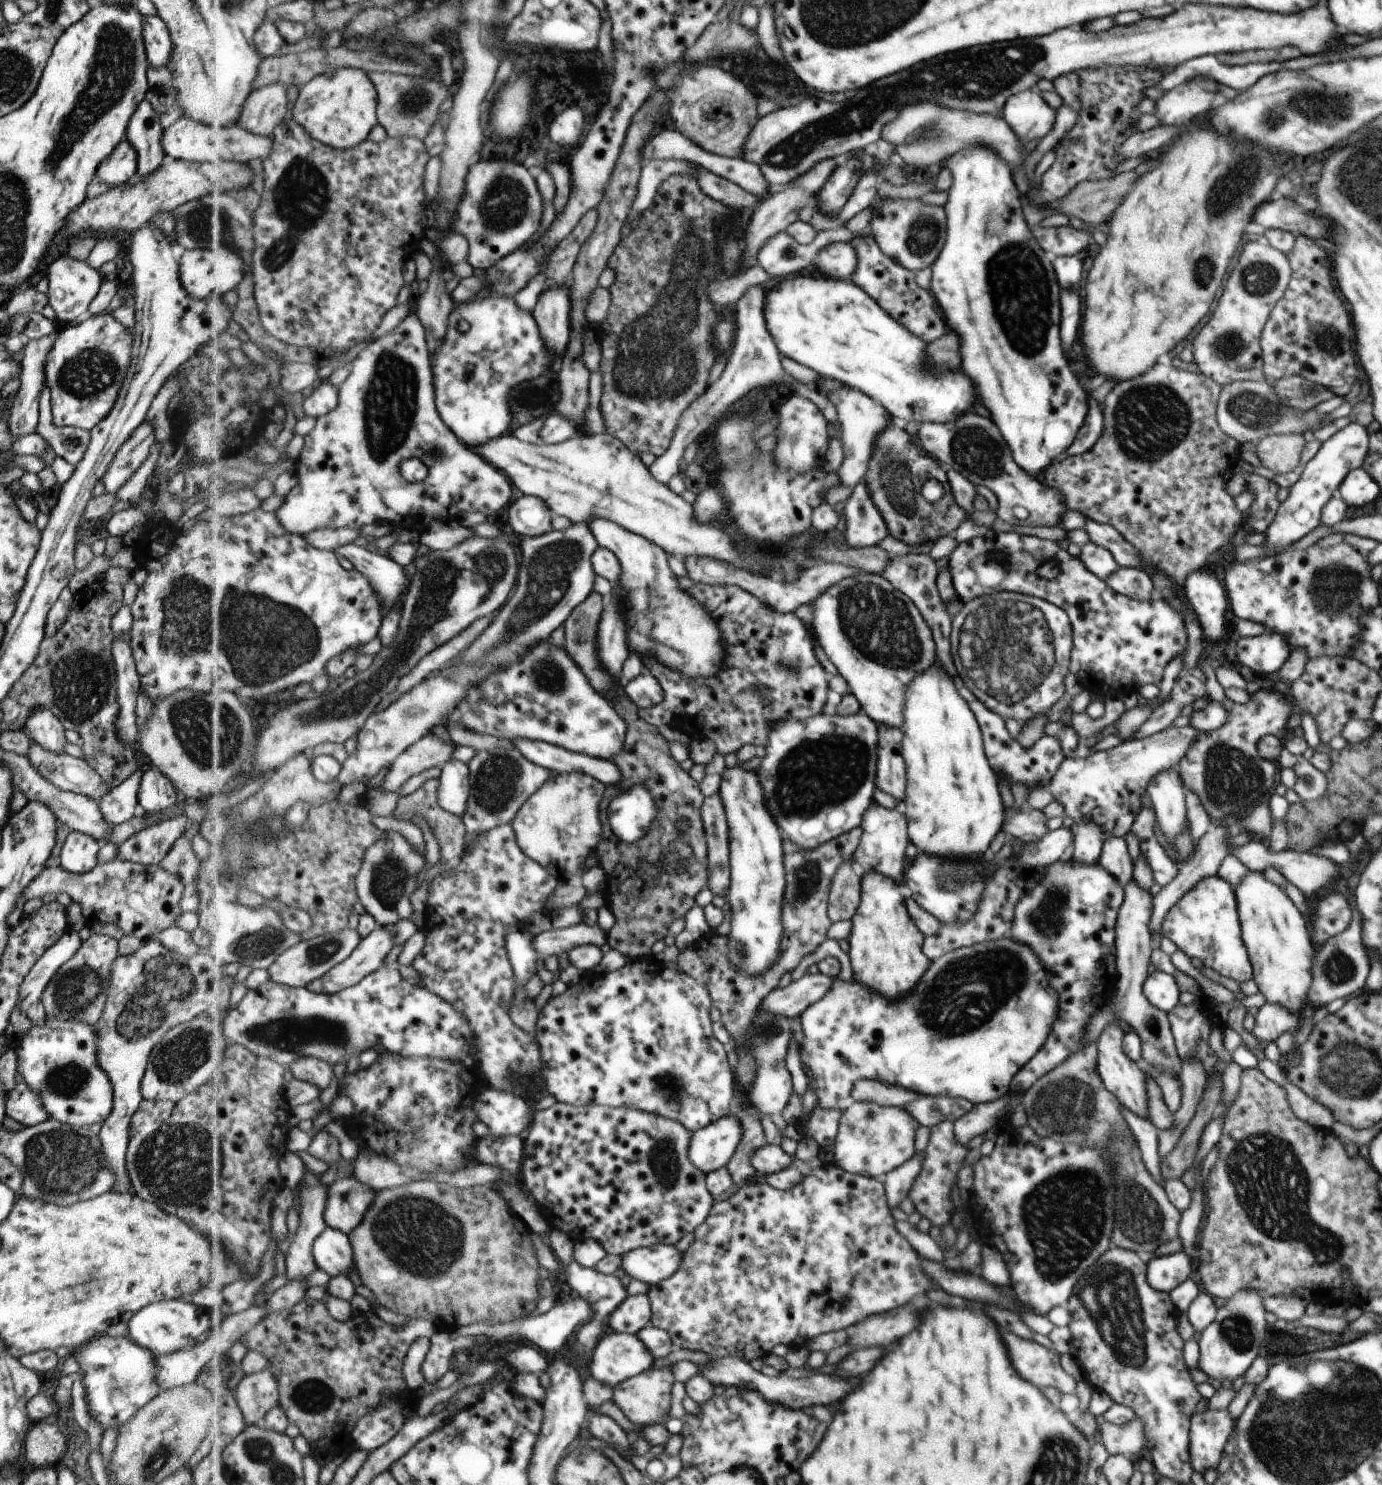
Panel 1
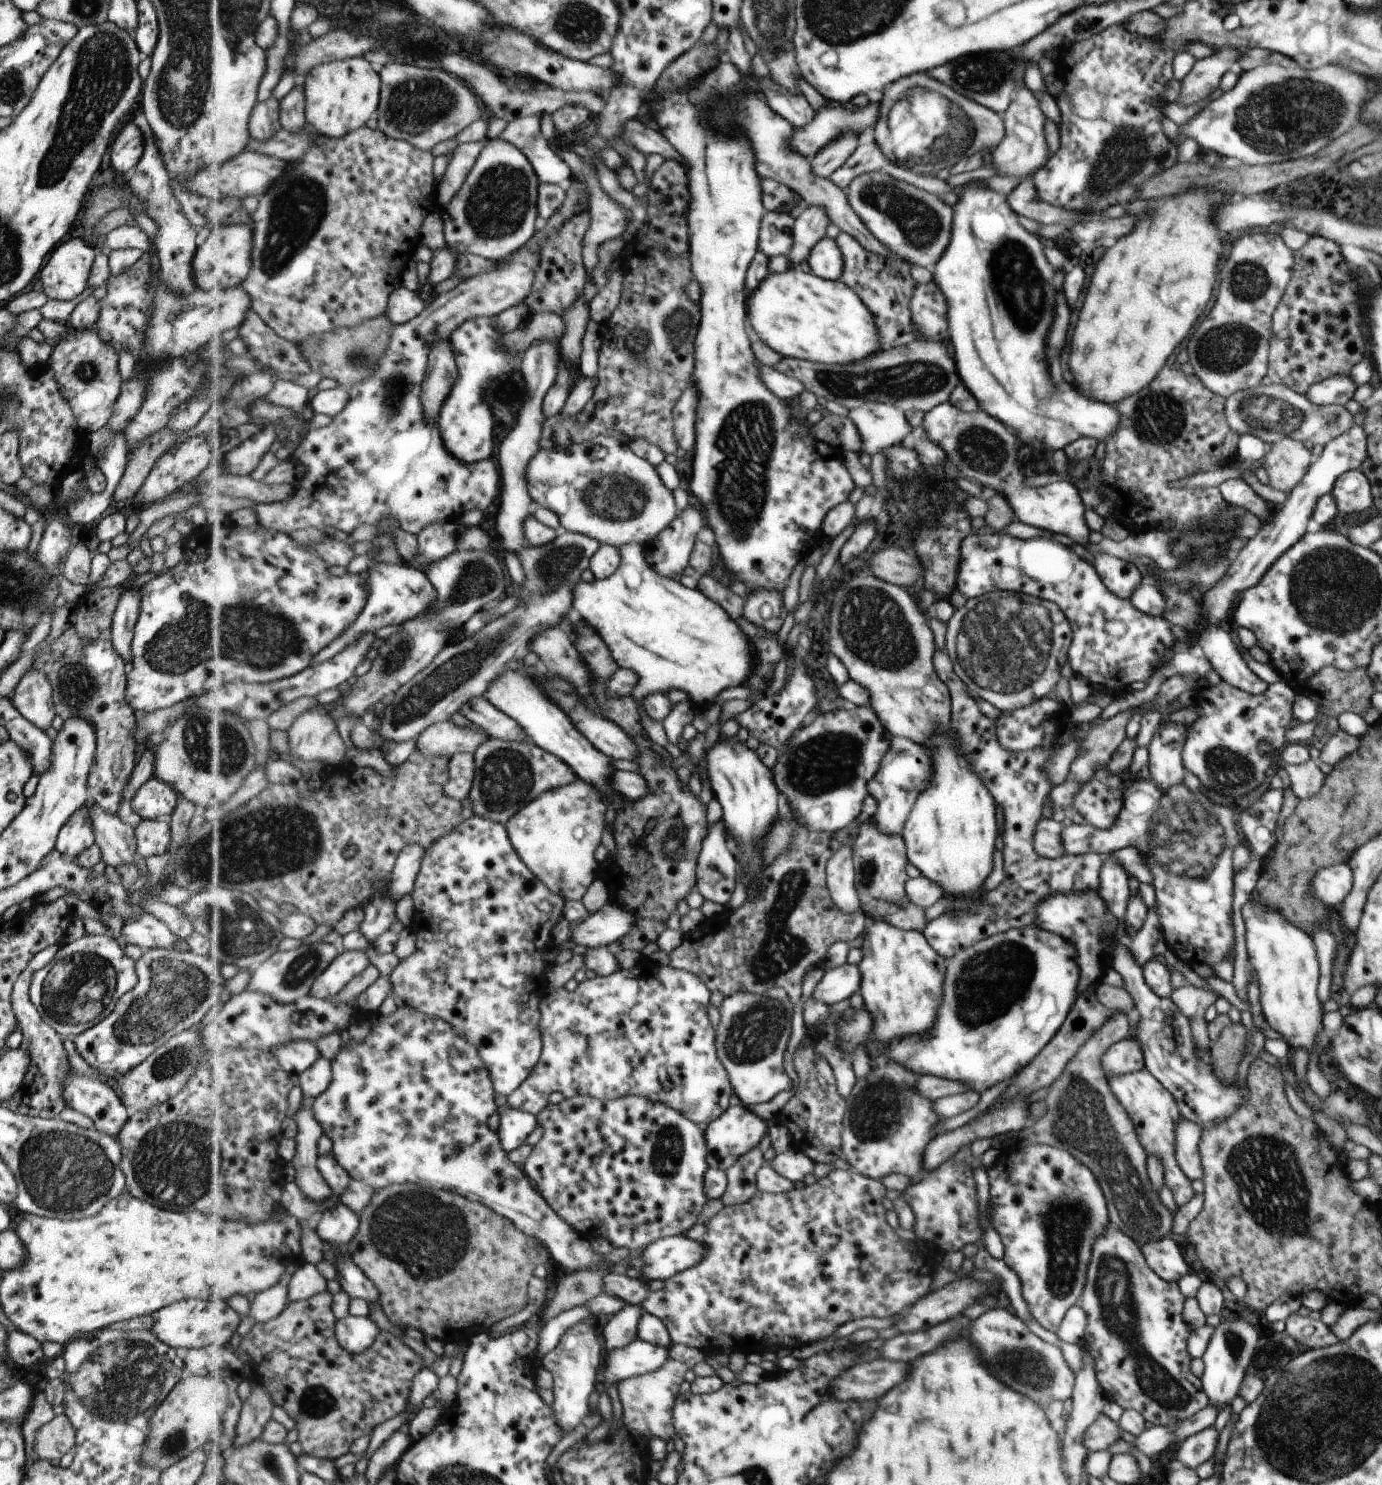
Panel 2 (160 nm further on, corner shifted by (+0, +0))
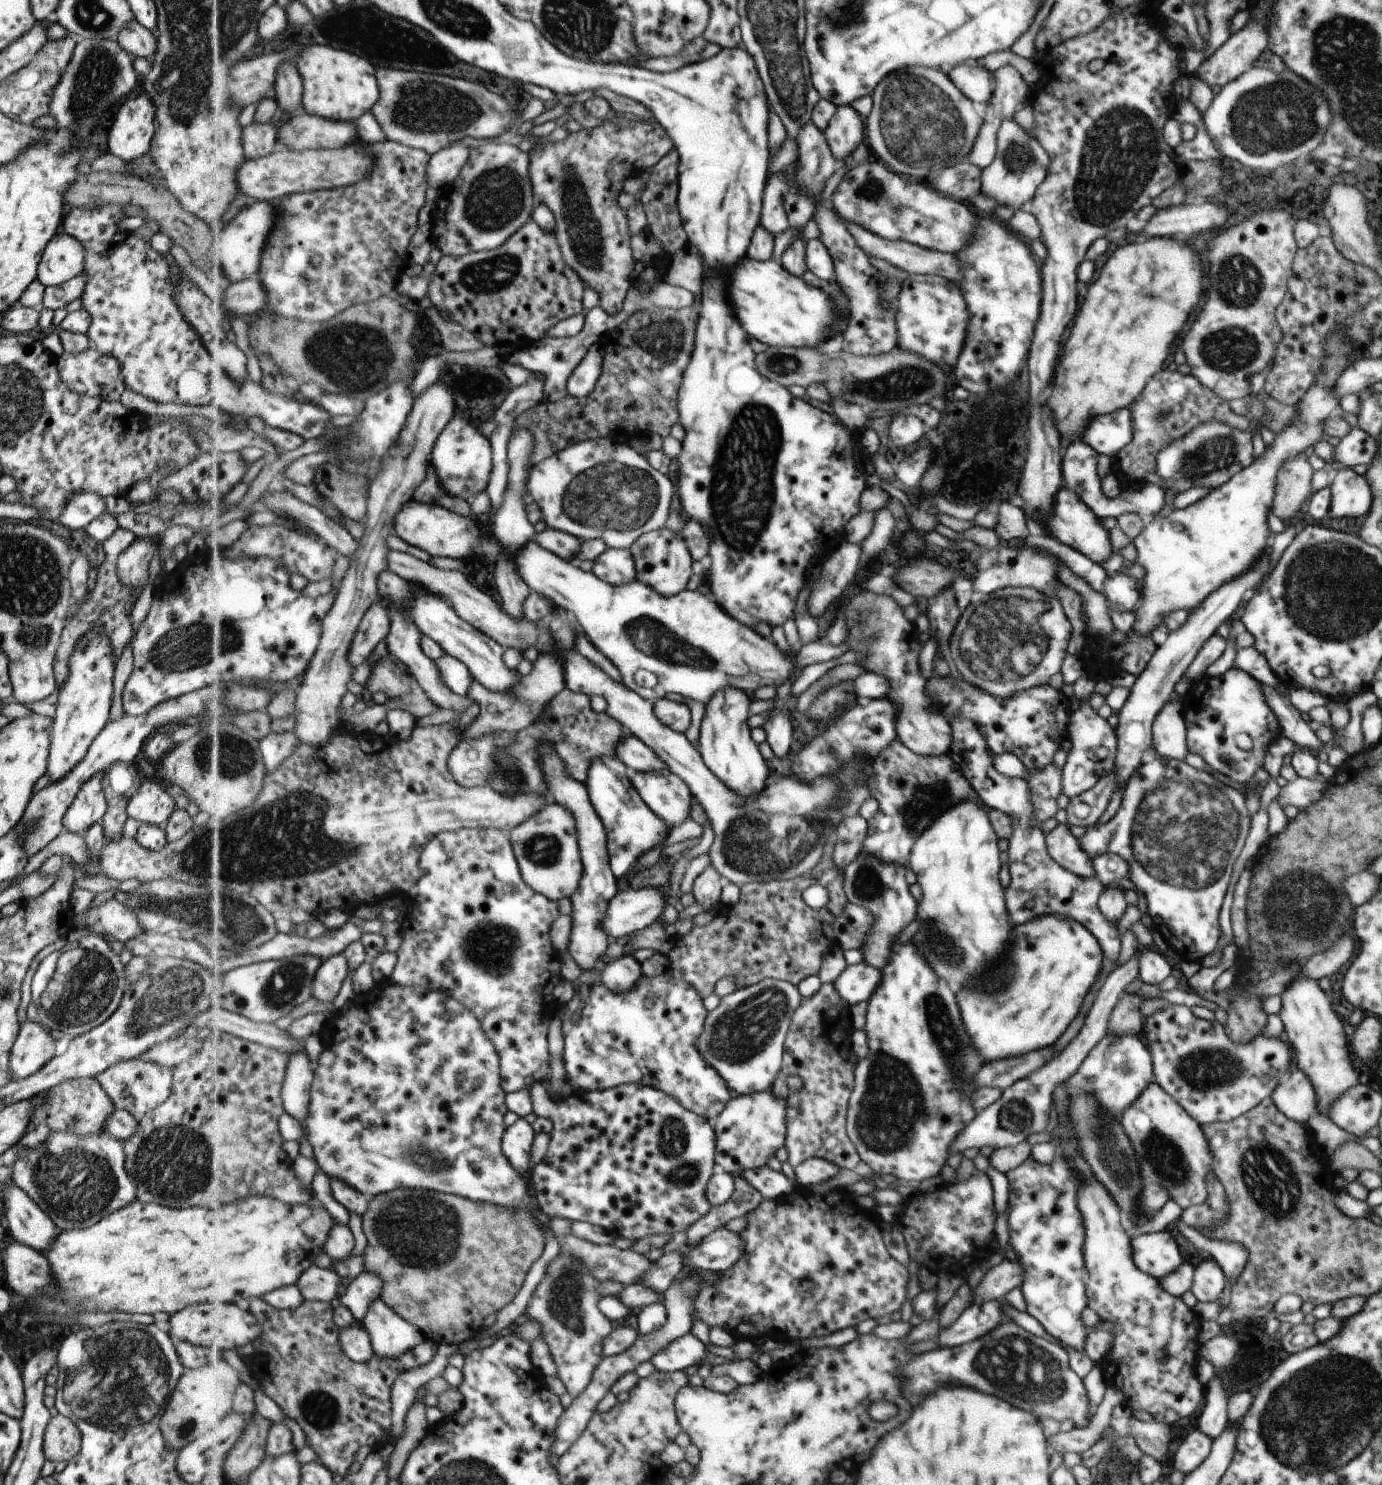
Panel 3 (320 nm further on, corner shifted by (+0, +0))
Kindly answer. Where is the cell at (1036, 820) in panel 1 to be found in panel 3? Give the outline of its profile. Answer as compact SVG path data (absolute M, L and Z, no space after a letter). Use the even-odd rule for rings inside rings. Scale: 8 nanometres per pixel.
M1057 823L1055 828L1044 836L1048 855L1061 868L1081 878L1091 879L1095 875L1093 860L1077 843L1065 823Z

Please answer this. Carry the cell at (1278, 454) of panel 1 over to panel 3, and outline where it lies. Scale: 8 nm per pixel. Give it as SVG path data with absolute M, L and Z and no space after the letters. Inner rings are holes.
M1303 453L1283 466L1283 476L1279 476L1279 496L1275 496L1275 516L1285 525L1309 498L1309 478L1311 466Z

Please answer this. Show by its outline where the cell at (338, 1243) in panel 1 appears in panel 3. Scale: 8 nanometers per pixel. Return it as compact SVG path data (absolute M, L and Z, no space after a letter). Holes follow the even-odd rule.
M382 1298L371 1305L361 1322L382 1359L398 1359L427 1340L419 1326L399 1316Z

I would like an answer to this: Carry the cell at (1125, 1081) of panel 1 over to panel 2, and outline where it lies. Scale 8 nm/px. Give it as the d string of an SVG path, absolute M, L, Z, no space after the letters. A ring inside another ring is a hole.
M1146 1068L1127 1075L1110 1077L1108 1084L1114 1095L1121 1102L1127 1116L1130 1117L1131 1124L1134 1125L1134 1131L1138 1135L1142 1148L1148 1157L1157 1157L1162 1166L1162 1175L1164 1185L1171 1191L1175 1204L1179 1207L1181 1204L1187 1204L1191 1200L1194 1192L1191 1189L1191 1181L1181 1172L1177 1161L1175 1160L1175 1133L1176 1124L1185 1119L1176 1100L1171 1093L1158 1080L1155 1080Z

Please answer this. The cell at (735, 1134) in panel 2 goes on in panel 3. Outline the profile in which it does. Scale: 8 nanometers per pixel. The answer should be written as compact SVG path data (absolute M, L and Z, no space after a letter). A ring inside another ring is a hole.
M773 1088L732 1098L724 1111L714 1121L718 1134L716 1162L732 1175L743 1174L749 1169L767 1167L767 1160L786 1146L786 1115L791 1106L788 1100L776 1095Z

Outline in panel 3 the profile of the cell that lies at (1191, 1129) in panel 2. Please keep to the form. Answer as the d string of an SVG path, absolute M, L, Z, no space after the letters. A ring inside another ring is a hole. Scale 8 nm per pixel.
M1211 1170L1206 1176L1206 1186L1206 1199L1201 1204L1183 1209L1178 1218L1192 1229L1215 1225L1228 1214L1228 1202L1223 1187Z

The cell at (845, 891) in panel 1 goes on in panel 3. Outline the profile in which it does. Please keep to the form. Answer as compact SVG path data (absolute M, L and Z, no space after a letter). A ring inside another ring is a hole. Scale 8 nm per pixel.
M860 816L843 818L837 826L838 841L834 852L834 861L840 871L845 870L864 850L868 835L868 823Z

